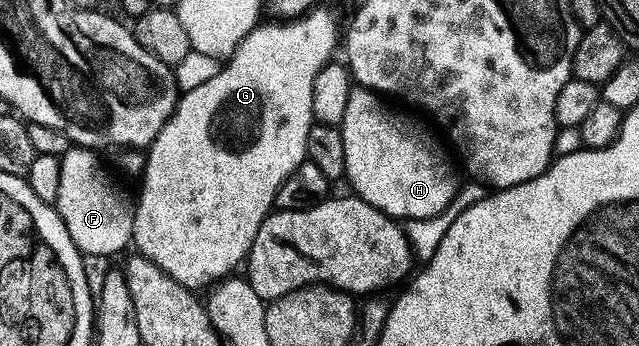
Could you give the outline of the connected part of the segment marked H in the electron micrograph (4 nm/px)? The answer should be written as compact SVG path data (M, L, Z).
M352 88L341 132L345 143L345 174L354 196L396 219L432 217L447 208L457 192L455 169L443 149L418 125L383 106L380 94Z

